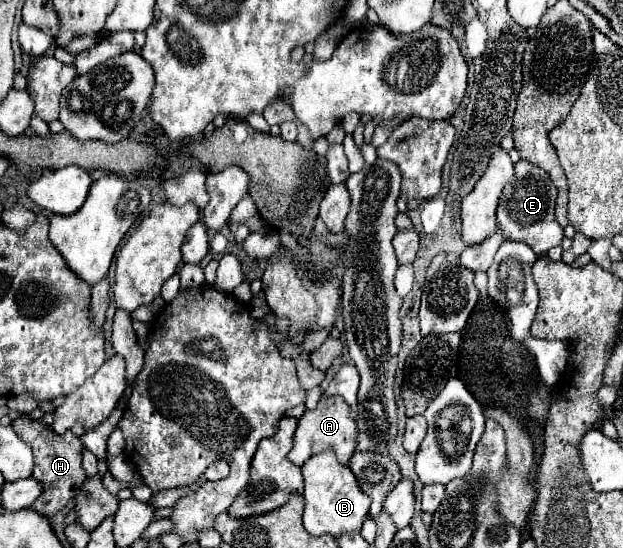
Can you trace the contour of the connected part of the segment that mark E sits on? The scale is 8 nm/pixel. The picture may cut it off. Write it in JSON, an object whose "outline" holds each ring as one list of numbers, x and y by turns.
{"outline":[[520,159,514,165,514,179,504,187,502,199,498,201,496,221,504,239,522,239,532,247,534,253,544,255,548,249,556,247,564,239,564,229,554,219,556,187,550,177,536,165]]}

